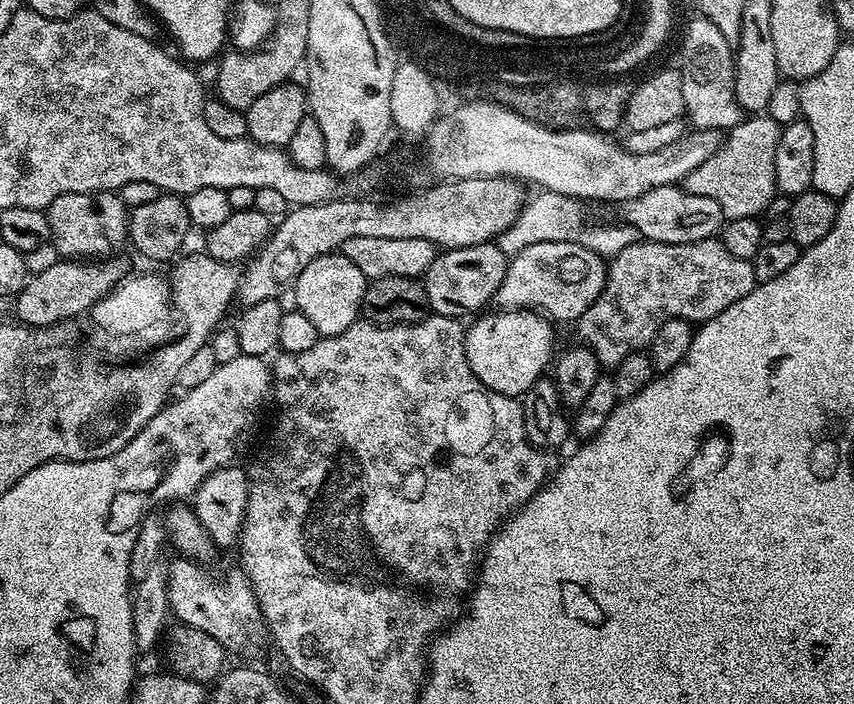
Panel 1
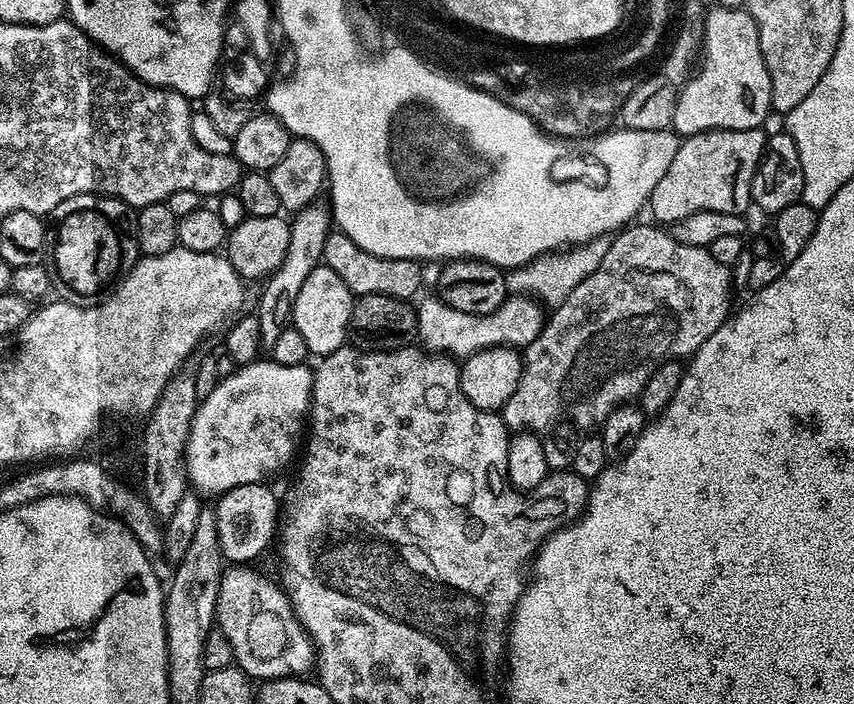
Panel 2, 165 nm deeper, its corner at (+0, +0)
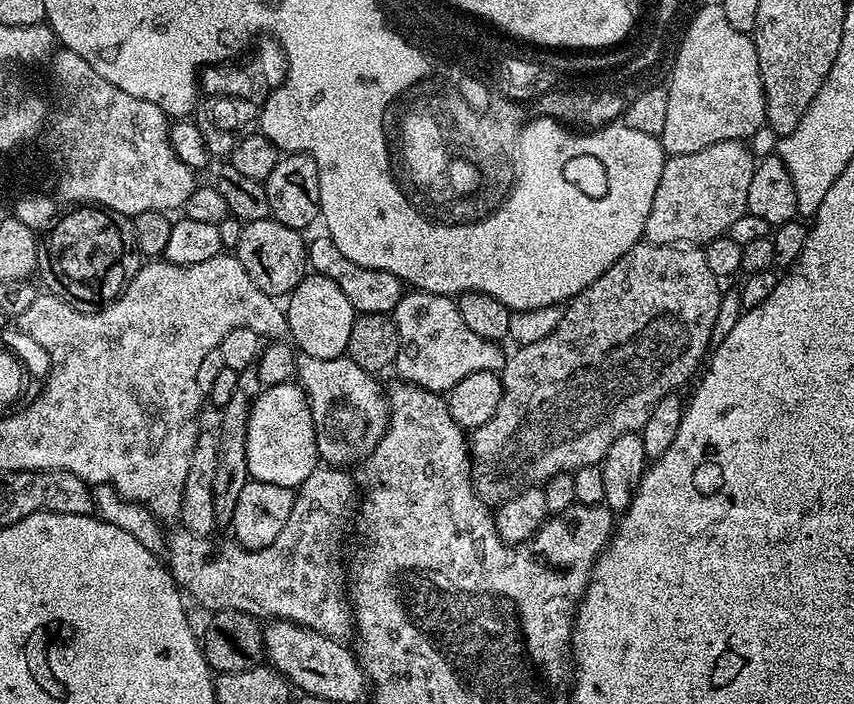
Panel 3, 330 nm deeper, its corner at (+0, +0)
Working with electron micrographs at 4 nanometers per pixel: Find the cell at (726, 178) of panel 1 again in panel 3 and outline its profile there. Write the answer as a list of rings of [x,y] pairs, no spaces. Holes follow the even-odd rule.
[[[742,140],[714,142],[694,154],[668,156],[664,161],[662,178],[658,178],[658,190],[654,190],[654,202],[650,202],[650,214],[646,218],[643,239],[649,244],[708,244],[714,238],[725,235],[738,218],[746,215],[750,178],[754,178],[756,160],[751,147]]]

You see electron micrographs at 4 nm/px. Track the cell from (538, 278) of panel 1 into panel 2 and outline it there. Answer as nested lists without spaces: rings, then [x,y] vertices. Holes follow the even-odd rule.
[[[512,294],[505,298],[498,310],[490,314],[467,316],[462,310],[454,310],[443,300],[433,298],[422,301],[416,308],[416,335],[427,351],[447,354],[453,358],[467,358],[483,348],[507,346],[523,350],[544,329],[546,312],[543,310],[545,311],[533,297]]]

